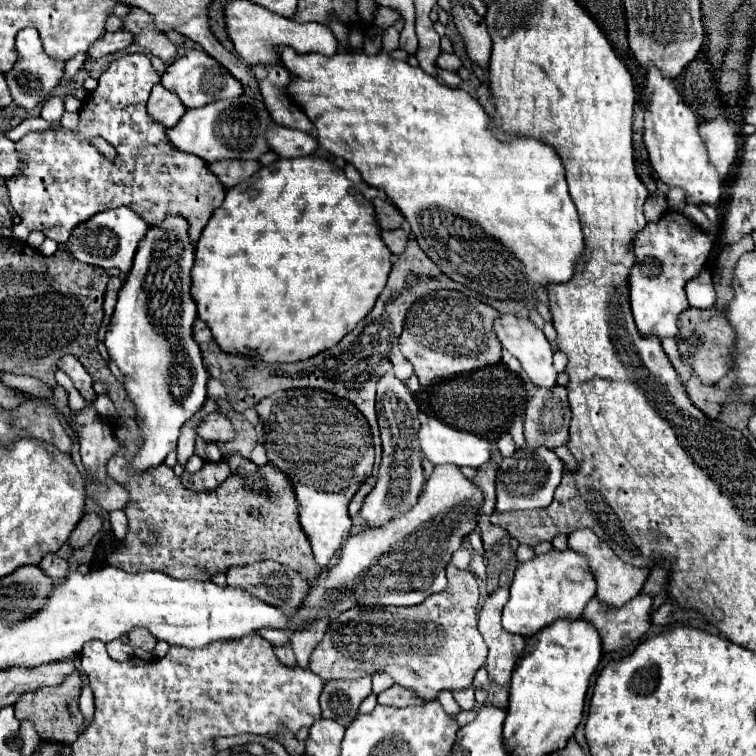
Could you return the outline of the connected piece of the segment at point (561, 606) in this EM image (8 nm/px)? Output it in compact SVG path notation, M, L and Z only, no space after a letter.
M552 548L546 554L520 562L510 584L510 600L502 612L502 626L512 634L532 636L558 618L578 618L596 594L596 578L588 568L588 558L574 550Z

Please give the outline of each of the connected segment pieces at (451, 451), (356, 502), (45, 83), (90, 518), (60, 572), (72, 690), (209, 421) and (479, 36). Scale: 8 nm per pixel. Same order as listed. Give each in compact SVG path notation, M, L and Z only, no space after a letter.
M438 418L420 428L420 448L432 464L454 464L480 468L494 458L492 444L478 434L456 430Z
M364 482L364 484L358 488L358 492L352 496L352 500L350 500L350 508L348 508L348 510L350 510L350 518L354 518L354 516L358 514L358 510L362 508L362 502L364 502L364 498L366 498L366 494L368 494L370 490L372 490L372 486Z
M24 28L16 36L16 50L18 50L18 60L16 60L14 68L10 72L6 72L4 76L6 76L8 88L12 92L14 104L24 108L24 110L34 110L58 86L58 82L62 78L64 64L60 64L60 60L52 60L50 56L46 56L46 52L42 48L42 42L40 42L40 36L34 28Z
M94 512L86 514L86 516L78 522L78 526L72 530L72 534L70 534L70 540L68 540L70 548L74 548L74 550L84 548L100 528L102 528L102 516L94 514Z
M46 554L42 558L42 562L38 564L54 582L62 580L68 574L68 562L64 558L60 558L58 554Z
M74 672L70 680L64 680L64 684L58 684L56 688L42 688L40 692L26 692L20 696L20 700L14 704L14 712L18 720L32 720L40 738L44 742L62 742L72 744L76 736L80 734L82 714L78 710L78 696L80 696L80 674Z
M210 412L208 416L204 416L194 430L198 438L202 438L204 442L218 444L218 442L230 442L234 438L232 422L220 412Z
M450 2L450 4L452 4L452 18L456 22L456 28L458 28L462 40L464 40L466 54L468 54L470 62L478 64L488 74L492 40L486 30L484 18L478 16L472 8L468 8L468 4L456 4L456 2Z

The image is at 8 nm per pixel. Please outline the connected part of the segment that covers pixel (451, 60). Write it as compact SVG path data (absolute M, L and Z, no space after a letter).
M442 54L436 64L444 70L450 70L450 72L458 72L462 68L462 60L456 56L456 54Z

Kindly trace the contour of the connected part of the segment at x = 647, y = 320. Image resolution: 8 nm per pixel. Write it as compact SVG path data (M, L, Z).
M666 212L660 222L648 224L638 232L634 242L636 264L630 270L630 304L634 322L642 336L656 336L658 340L680 336L676 316L690 308L686 282L702 272L714 242L714 234L704 232L680 212Z

